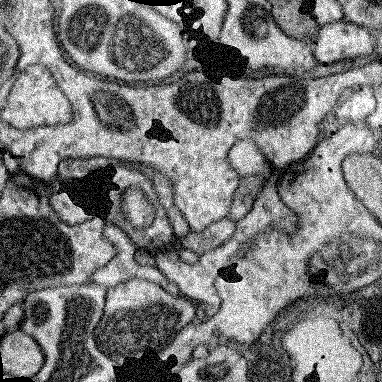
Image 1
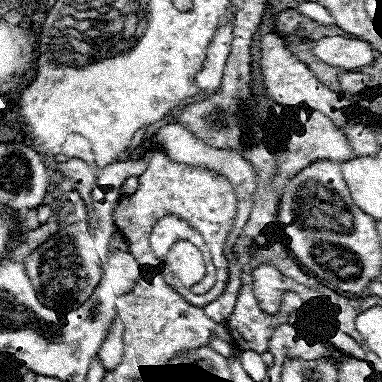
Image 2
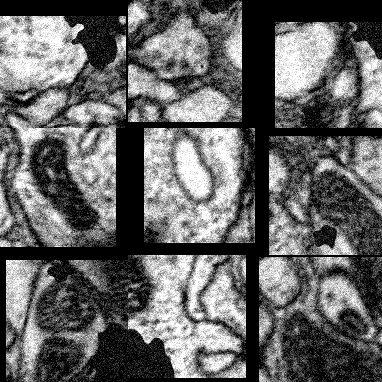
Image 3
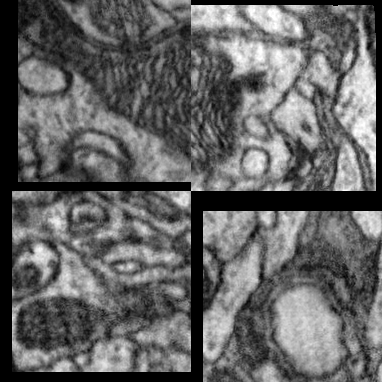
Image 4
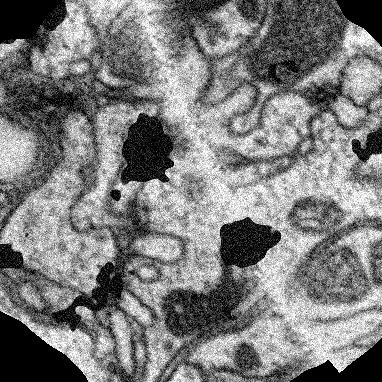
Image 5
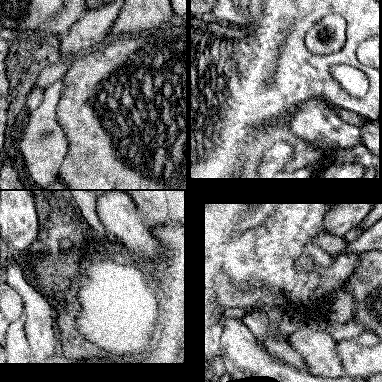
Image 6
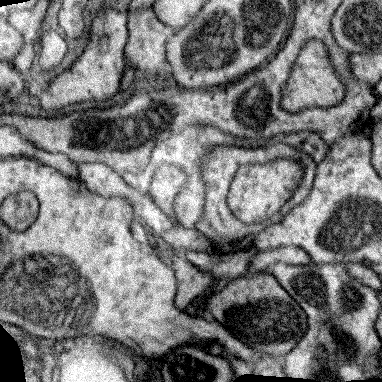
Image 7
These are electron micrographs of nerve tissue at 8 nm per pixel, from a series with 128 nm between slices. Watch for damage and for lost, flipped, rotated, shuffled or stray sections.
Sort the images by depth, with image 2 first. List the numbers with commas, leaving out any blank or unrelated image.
2, 7, 1, 5, 3, 4, 6

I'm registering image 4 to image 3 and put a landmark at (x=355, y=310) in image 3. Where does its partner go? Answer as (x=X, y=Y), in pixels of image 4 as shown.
(x=37, y=290)

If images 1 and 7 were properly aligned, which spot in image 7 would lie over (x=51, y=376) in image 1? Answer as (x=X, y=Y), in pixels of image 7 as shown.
(x=362, y=347)

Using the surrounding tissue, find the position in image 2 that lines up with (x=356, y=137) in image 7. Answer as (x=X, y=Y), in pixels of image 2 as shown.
(x=230, y=342)

